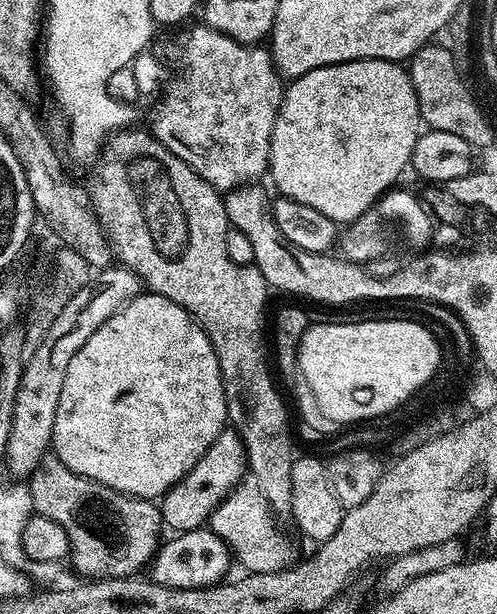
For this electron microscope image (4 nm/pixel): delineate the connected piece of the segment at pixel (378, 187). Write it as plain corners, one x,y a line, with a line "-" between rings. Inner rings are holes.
354,60
344,64
333,66
321,66
317,70
309,70
309,74
301,74
294,77
283,89
283,101
277,110
277,122
273,122
273,134
271,135
271,163
269,165
269,177
275,183
280,197
301,202
305,206
313,206
313,210
321,210
325,218
335,221
336,225
348,226
361,217
370,208
380,203
380,197
388,191
387,188
403,171
408,171
411,155
416,142
421,135
421,121
419,119
419,107
417,106
417,94
413,90
408,69
402,63
394,60

